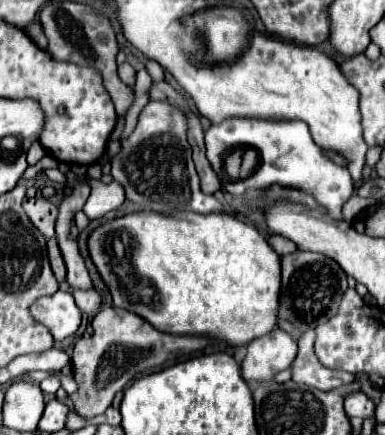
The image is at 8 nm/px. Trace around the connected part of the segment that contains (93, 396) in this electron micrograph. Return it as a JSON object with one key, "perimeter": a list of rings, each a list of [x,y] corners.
{"perimeter":[[[116,307],[100,309],[92,319],[92,327],[94,327],[92,337],[78,339],[72,353],[74,381],[78,383],[78,391],[72,393],[70,399],[74,403],[76,413],[84,419],[102,415],[112,405],[116,391],[124,389],[124,385],[136,379],[140,371],[162,365],[162,361],[176,359],[178,355],[198,353],[212,343],[202,337],[166,335],[148,325],[148,321],[142,319],[140,315]]]}

